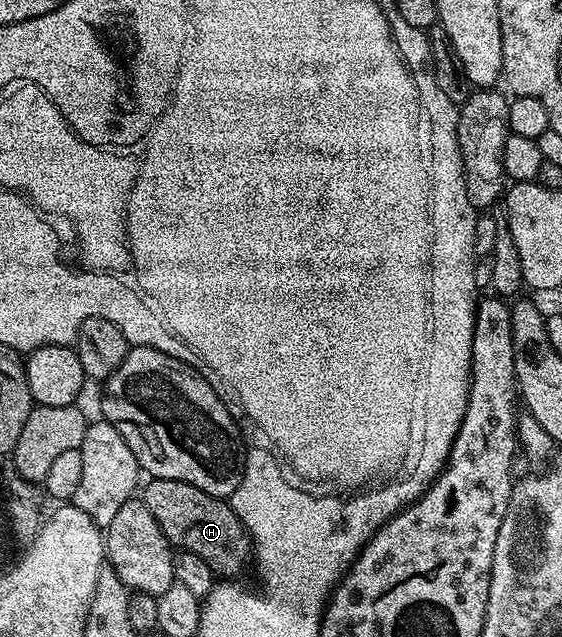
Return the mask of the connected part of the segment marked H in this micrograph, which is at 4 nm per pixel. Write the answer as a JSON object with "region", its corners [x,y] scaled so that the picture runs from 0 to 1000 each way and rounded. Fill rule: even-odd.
{"region":[[[269,750],[263,763],[251,769],[251,785],[265,804],[272,804],[272,816],[286,829],[306,859],[335,863],[372,885],[383,903],[411,911],[432,893],[441,893],[450,876],[450,852],[440,840],[440,830],[415,804],[409,786],[379,779],[372,772],[358,772],[343,760],[329,760],[322,754],[294,754]]]}

